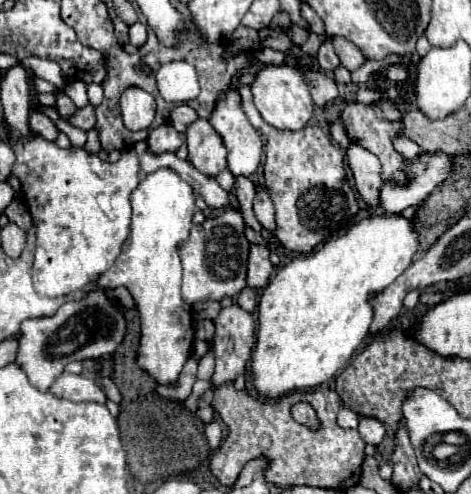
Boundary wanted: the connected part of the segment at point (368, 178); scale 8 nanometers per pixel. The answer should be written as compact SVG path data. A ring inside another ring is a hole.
M350 144L346 150L348 166L354 174L354 184L358 194L370 206L378 206L378 194L382 186L382 166L380 160L360 144Z

